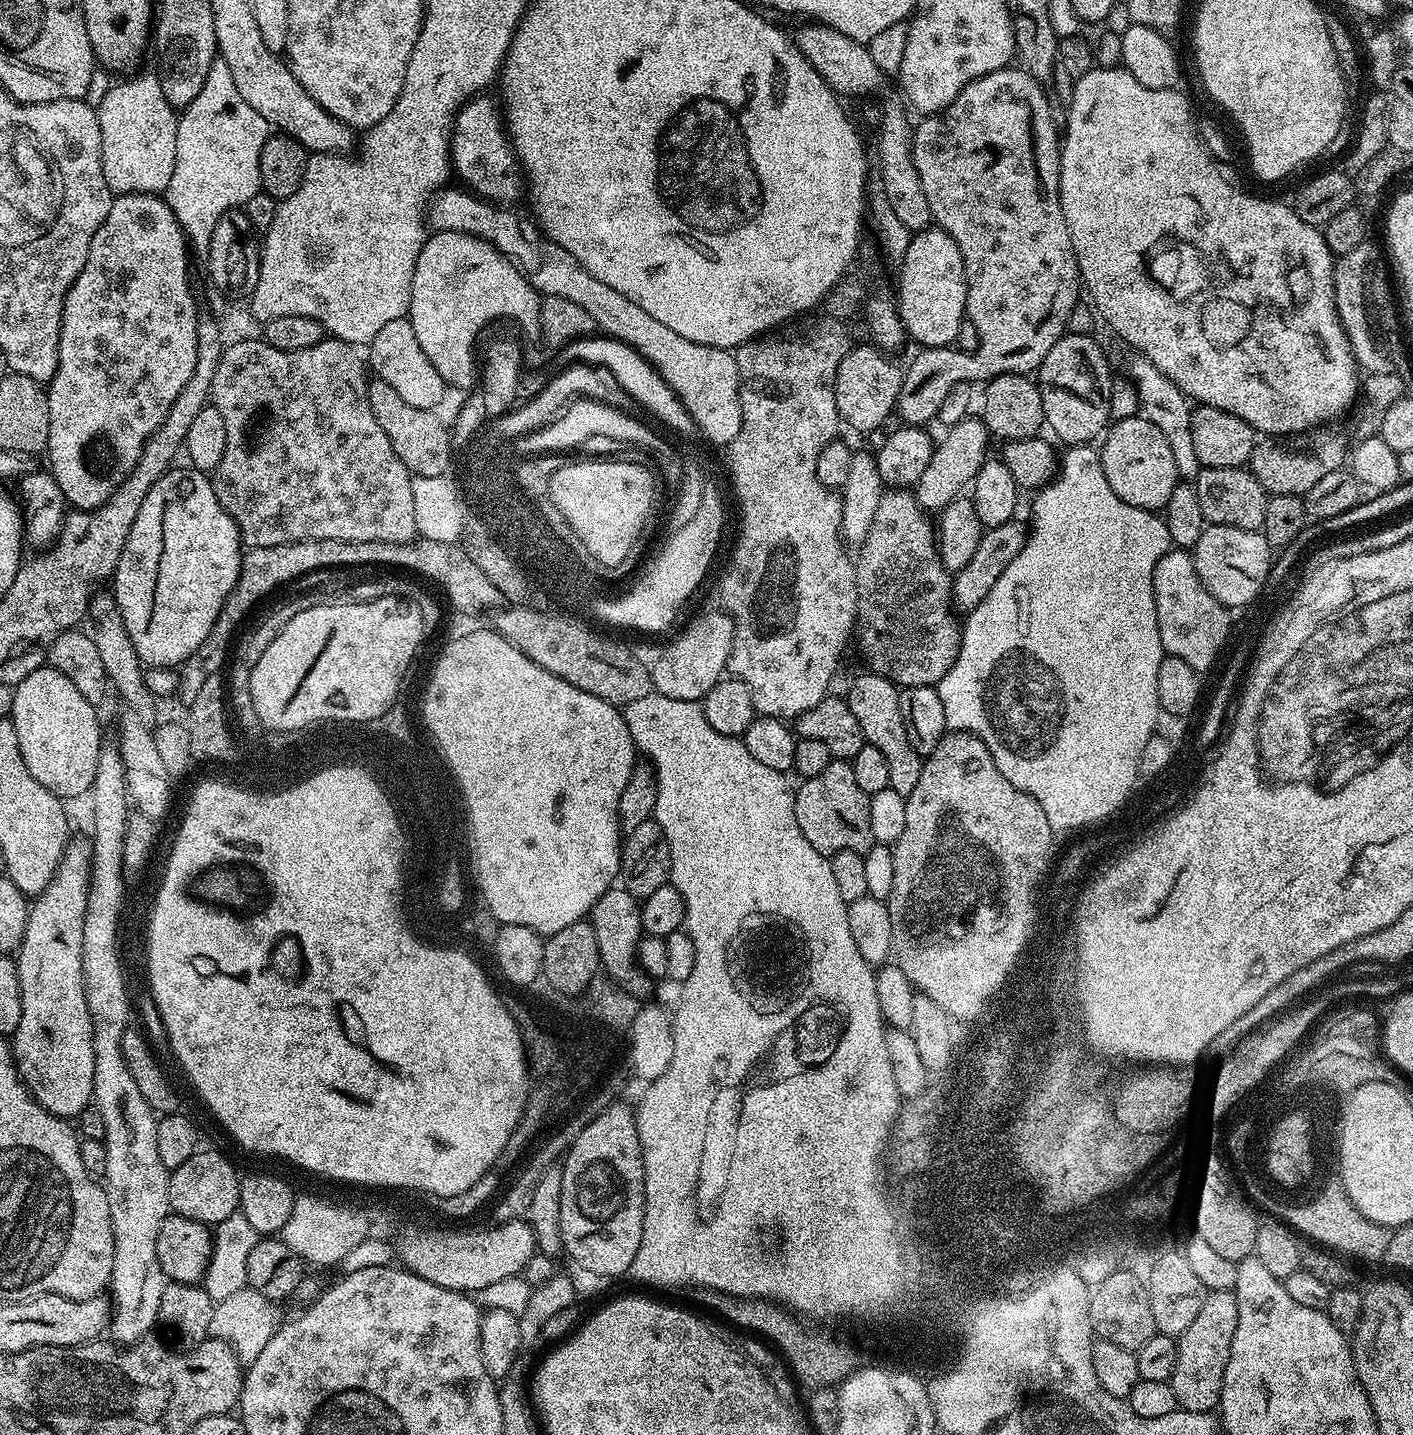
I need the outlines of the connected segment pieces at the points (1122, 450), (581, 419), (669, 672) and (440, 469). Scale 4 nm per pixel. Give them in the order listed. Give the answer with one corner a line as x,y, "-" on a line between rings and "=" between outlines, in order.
1137,414
1125,420
1116,420
1107,429
1103,440
1104,448
1099,449
1099,454
1106,482
1110,482
1110,490
1114,490
1122,502
1130,502
1130,506
1149,510
1163,509
1178,477
1170,445
1158,426
=
576,399
552,424
547,424
536,432
520,437
518,447
520,446
524,452
534,452
530,454
564,454
567,448
576,448
579,444
594,439
595,436
605,436
606,439
612,440
615,438
616,432
620,432
622,443
637,444
638,447
652,452
652,460
656,468
664,464
664,468
668,468
668,472
672,472
672,476
676,476
676,472
683,472
681,453
678,454
679,451
675,447
664,448
664,442
662,444
660,442
665,437
659,431
651,432
642,421
635,420
634,417
627,416
628,414
627,411
600,404
596,400
=
723,610
708,612
705,616
700,616
697,620
692,620
680,633
676,640
672,640
660,652
660,657
656,661
651,661
650,671
652,674
652,687
658,694
666,698
678,698
679,700
699,700
703,701
704,695
725,675
728,659
732,653
732,643
734,642
734,622
728,617
728,613
=
375,378
369,379
368,382
368,401
374,418
378,418
378,426
382,426
386,438
390,438
390,446
394,448
394,454
398,454
398,458
408,467
413,477
447,476
454,446
448,441
449,429
438,424
438,419
434,418
431,410
402,402
402,398
387,382

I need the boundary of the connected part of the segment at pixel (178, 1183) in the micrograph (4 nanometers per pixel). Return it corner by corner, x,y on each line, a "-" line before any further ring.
198,1150
190,1158
186,1158
182,1166
171,1169
168,1178
169,1209
182,1218
194,1218
194,1222
215,1226
239,1209
240,1181
235,1166
222,1153

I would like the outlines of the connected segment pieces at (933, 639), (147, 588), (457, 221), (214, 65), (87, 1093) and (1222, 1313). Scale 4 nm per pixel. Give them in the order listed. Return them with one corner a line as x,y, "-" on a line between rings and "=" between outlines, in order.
885,491
882,502
878,502
870,534
858,546
860,557
857,555
854,560
858,586
854,644
860,647
869,673
884,676
900,688
939,684
950,666
954,666
960,649
962,624
959,619
956,621
952,602
952,576
940,560
937,529
928,520
931,520
929,513
918,506
911,491
=
173,466
169,468
162,478
158,478
158,482
154,482
150,486
150,490
138,510
138,518
134,518
130,538
126,538
122,558
118,562
114,573
114,581
116,580
114,595
118,606
122,610
122,622
126,622
126,634
130,634
130,642
134,642
134,650
138,654
140,661
153,668
176,668
183,664
186,658
190,658
190,654
194,654
194,650
198,650
198,646
202,646
202,638
206,638
210,634
210,630
214,626
214,622
218,618
230,590
236,585
236,578
240,573
242,541
240,531
236,529
236,523
218,502
216,491
212,489
211,479
205,473
198,472
191,466
183,467
=
447,187
436,193
433,201
428,206
426,213
426,224
432,232
461,232
482,238
495,246
507,260
516,265
517,270
527,278
530,286
534,286
541,297
557,296
566,298
569,302
574,302
577,306
582,306
590,318
594,318
597,329
605,337
612,337
628,344
656,368
658,374
669,384
670,390
674,392
680,400
685,410
689,412
690,418
696,423
696,431
700,436
704,435
712,444
727,446
738,438
738,430
742,426
742,402
740,401
740,375
736,365
735,355
729,349
715,348
714,346
702,346
698,342
690,342
690,338
682,338
682,334
677,334
675,330
670,330
670,326
665,326
662,322
657,322
642,306
635,302
630,302
626,294
618,294
611,286
606,286
606,282
598,282
594,274
590,274
562,246
558,246
550,237
545,236
539,223
535,219
527,220
524,216
512,212
511,207
501,206
495,202
489,202
471,191
463,190
458,192
=
217,58
210,62
210,74
206,74
206,82
202,82
202,90
198,98
190,102
179,113
176,121
176,157
174,158
174,174
170,177
170,186
166,199
170,210
174,210
174,218
182,226
187,243
200,254
207,253
210,238
214,234
214,226
227,212
243,209
254,194
262,191
260,187
260,158
262,146
268,141
270,126
258,110
254,110
238,94
234,78
230,74
226,62
=
73,839
64,849
46,890
31,901
24,937
15,953
16,973
22,994
22,1018
10,1037
16,1072
28,1092
44,1109
55,1116
79,1117
80,1111
93,1103
94,1038
92,1019
86,1006
82,974
82,926
87,906
88,873
91,869
87,843
=
1208,1292
1202,1302
1202,1310
1198,1310
1198,1318
1194,1318
1194,1322
1190,1322
1190,1326
1186,1326
1186,1330
1180,1335
1176,1341
1176,1349
1178,1350
1178,1362
1174,1362
1174,1374
1171,1378
1171,1386
1174,1390
1174,1398
1177,1405
1186,1412
1212,1412
1219,1405
1220,1395
1222,1394
1222,1378
1226,1375
1226,1358
1230,1358
1230,1342
1234,1342
1234,1326
1236,1325
1236,1297
1232,1292

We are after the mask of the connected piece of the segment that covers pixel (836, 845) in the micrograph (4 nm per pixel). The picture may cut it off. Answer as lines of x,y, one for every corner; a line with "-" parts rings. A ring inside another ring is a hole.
832,760
822,774
804,780
795,789
794,814
798,818
798,830
806,834
806,842
824,856
831,858
838,850
854,850
865,853
874,843
870,834
870,802
854,778
851,763

